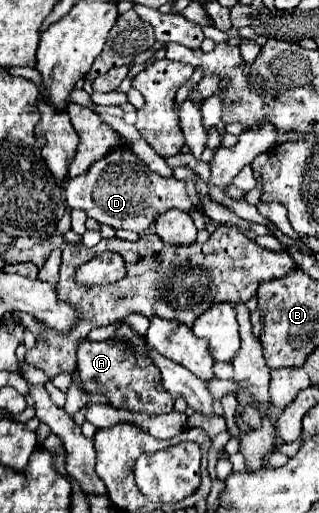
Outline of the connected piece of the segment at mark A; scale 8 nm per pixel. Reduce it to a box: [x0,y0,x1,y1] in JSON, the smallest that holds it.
[77,338,174,412]

